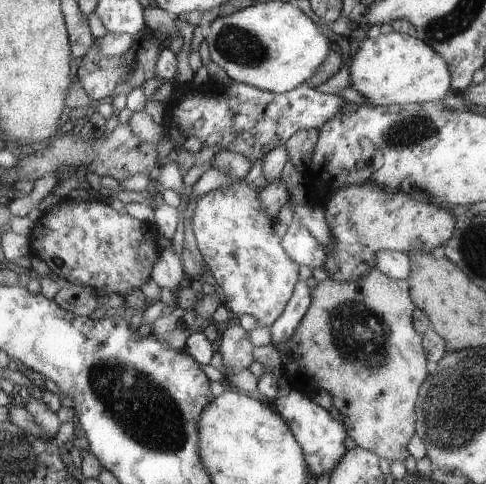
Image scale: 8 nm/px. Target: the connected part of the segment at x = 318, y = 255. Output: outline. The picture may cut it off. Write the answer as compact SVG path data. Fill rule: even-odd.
M292 221L286 234L281 238L286 254L298 263L298 266L320 268L326 262L326 252L318 238L314 238L302 222Z

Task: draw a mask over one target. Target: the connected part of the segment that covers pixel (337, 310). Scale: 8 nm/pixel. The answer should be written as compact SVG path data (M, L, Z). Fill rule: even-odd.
M373 268L366 278L358 282L334 282L332 279L326 279L318 282L317 286L311 290L311 303L300 320L300 324L292 333L292 336L278 346L277 350L281 356L281 372L290 383L291 388L300 391L311 398L319 391L326 391L332 399L333 405L338 408L341 421L345 424L347 434L355 442L356 447L360 447L376 454L378 458L390 461L406 462L409 456L408 442L416 434L417 422L417 398L420 396L421 385L428 380L428 370L426 370L426 354L420 344L420 334L416 332L416 325L413 322L413 312L416 304L413 302L409 282L407 280L398 280L390 278L389 275L382 274L381 270Z

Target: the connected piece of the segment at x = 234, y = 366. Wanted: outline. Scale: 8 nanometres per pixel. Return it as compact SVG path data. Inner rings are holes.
M232 320L229 327L222 334L222 341L218 353L221 356L222 364L226 368L226 373L238 375L250 368L254 362L252 350L254 344L246 332L236 320Z

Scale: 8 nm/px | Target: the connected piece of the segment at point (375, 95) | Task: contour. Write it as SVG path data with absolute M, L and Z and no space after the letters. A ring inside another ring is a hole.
M396 31L366 36L360 42L351 61L350 86L366 98L368 104L381 107L441 100L452 92L446 59L417 36Z

